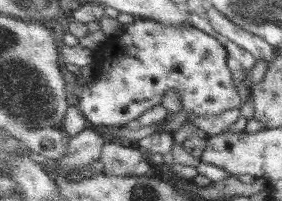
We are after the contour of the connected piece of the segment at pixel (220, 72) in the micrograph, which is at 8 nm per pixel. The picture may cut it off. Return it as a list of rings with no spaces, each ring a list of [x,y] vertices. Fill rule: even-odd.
[[[136,18],[133,23],[125,25],[125,33],[121,37],[109,39],[103,50],[97,53],[95,63],[99,67],[99,79],[91,81],[83,89],[77,103],[93,125],[107,127],[136,124],[147,111],[162,105],[166,93],[172,90],[179,92],[183,98],[188,115],[220,115],[233,109],[241,110],[244,102],[229,67],[229,57],[227,46],[218,37],[213,37],[197,27],[167,25],[149,18]]]

